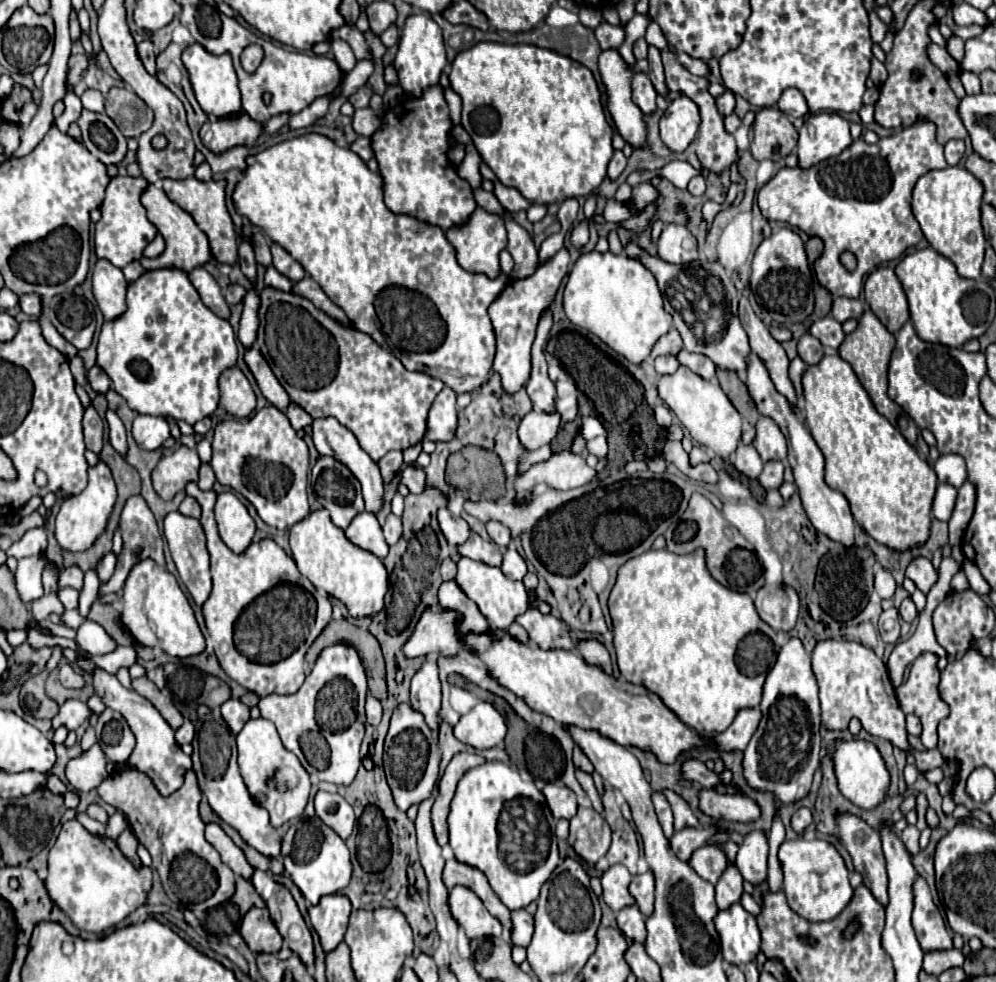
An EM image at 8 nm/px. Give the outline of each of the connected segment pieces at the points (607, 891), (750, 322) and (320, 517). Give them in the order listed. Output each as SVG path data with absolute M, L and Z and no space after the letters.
M613 864L603 876L601 876L601 884L603 884L603 900L605 904L613 910L619 912L621 908L633 906L635 898L631 898L629 894L629 884L631 884L631 874L623 864Z
M745 296L739 300L739 318L741 318L745 332L749 334L751 350L763 360L777 392L787 398L787 402L791 404L795 414L801 414L799 406L797 406L797 394L795 394L795 388L789 378L789 358L787 358L783 346L771 336L769 328L753 312L749 298L745 298Z
M327 510L311 512L303 522L297 522L289 532L293 560L299 572L313 582L317 590L341 600L353 618L367 618L385 608L385 594L389 592L389 574L385 564L371 552L351 544L343 530L335 528Z

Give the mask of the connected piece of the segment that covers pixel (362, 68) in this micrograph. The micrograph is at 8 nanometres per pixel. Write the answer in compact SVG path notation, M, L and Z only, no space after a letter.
M359 60L357 66L345 74L343 86L341 86L341 96L345 96L345 98L353 96L361 86L365 86L371 72L373 72L373 62L371 60Z

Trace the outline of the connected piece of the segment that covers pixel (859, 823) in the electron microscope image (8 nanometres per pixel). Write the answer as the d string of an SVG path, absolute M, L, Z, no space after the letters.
M843 814L839 818L839 838L851 854L855 870L863 876L863 884L875 894L881 906L887 906L887 870L881 836L861 818Z

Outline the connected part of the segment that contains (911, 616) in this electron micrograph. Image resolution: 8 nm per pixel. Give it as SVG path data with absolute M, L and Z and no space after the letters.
M911 598L903 600L903 604L901 604L901 608L899 608L899 614L901 614L901 618L903 618L905 622L913 622L913 620L917 618L917 610L915 610L915 604L913 604Z

